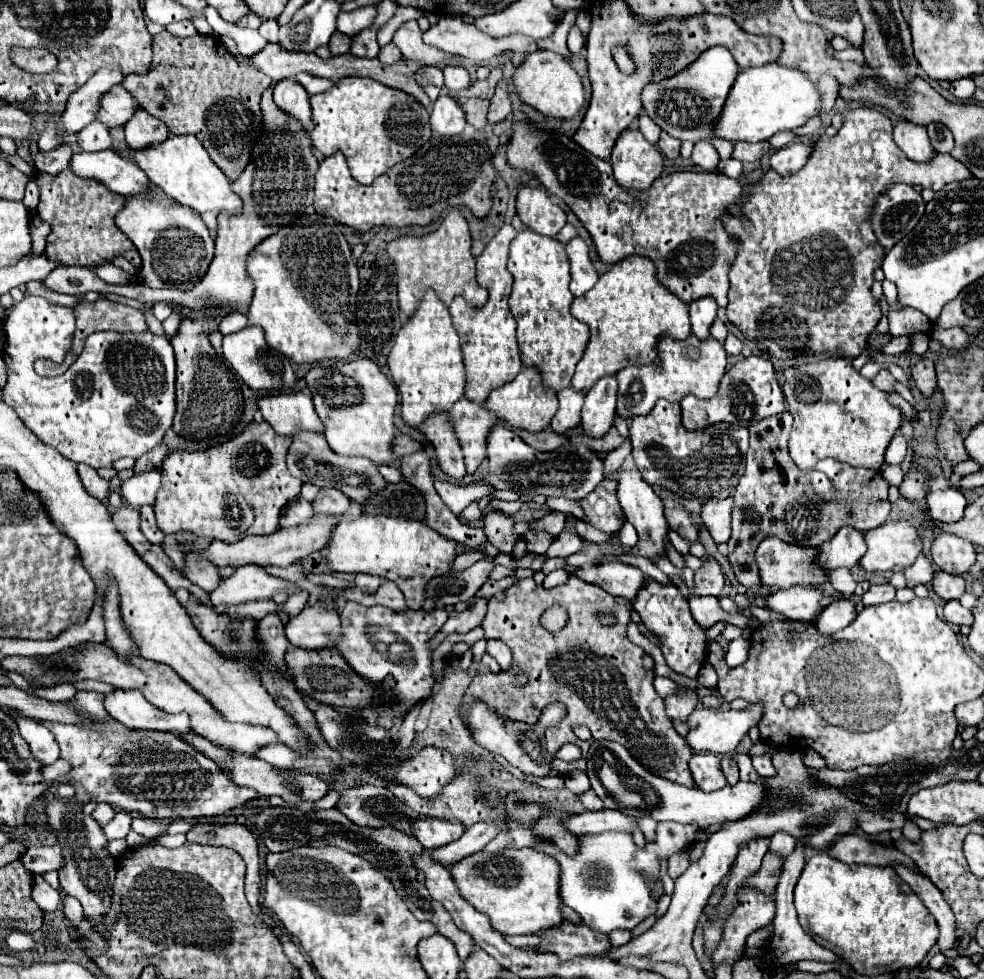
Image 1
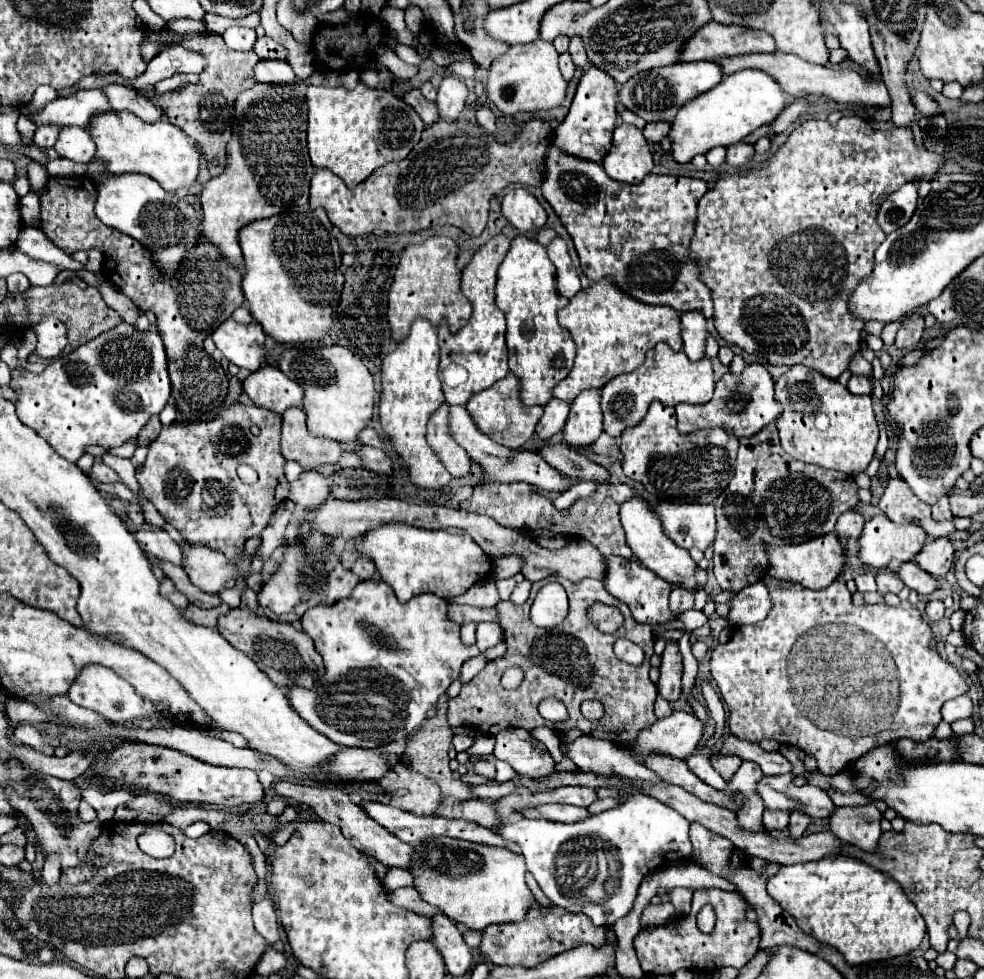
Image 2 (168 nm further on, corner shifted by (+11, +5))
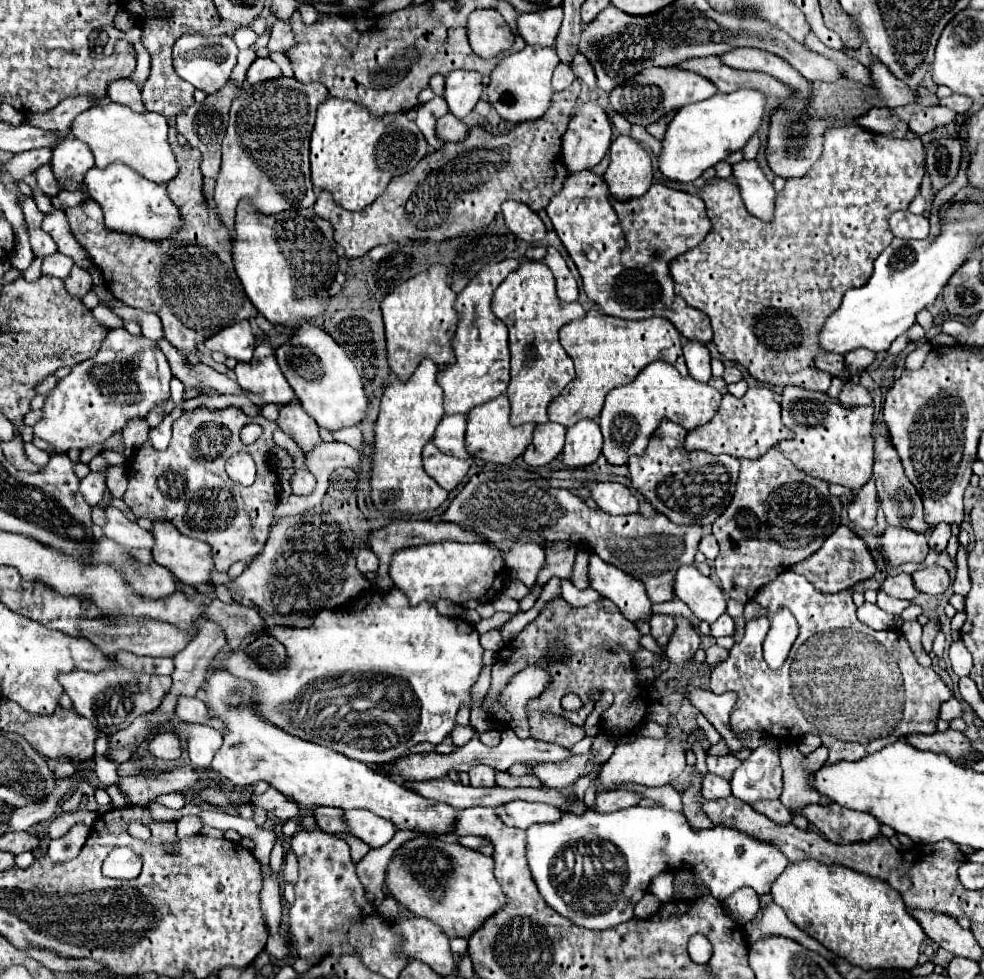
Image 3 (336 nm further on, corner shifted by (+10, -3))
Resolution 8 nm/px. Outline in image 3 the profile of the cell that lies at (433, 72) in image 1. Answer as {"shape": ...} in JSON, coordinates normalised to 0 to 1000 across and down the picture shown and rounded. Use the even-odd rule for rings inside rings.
{"shape":[[[442,98],[438,104],[428,106],[428,108],[424,110],[424,123],[422,123],[422,127],[426,129],[426,133],[430,135],[430,139],[434,141],[434,145],[436,145],[436,149],[438,149],[440,153],[448,153],[448,149],[450,149],[450,145],[444,141],[442,125],[444,125],[448,118],[452,118],[454,114],[456,114],[456,110],[454,110],[452,102],[446,100],[446,98]]]}

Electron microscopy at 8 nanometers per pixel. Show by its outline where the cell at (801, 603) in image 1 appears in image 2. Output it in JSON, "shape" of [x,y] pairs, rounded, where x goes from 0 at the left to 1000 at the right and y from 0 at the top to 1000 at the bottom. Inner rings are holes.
{"shape":[[[770,594],[762,597],[760,601],[754,601],[746,609],[746,613],[742,615],[742,627],[738,631],[744,635],[744,639],[768,637],[780,629],[783,621],[785,621],[783,605],[774,594]]]}

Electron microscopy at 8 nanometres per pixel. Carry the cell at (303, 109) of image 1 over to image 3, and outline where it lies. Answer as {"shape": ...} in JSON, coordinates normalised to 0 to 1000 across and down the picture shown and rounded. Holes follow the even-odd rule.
{"shape":[[[261,57],[261,59],[257,61],[257,65],[253,67],[249,82],[251,82],[253,86],[259,86],[259,84],[275,82],[275,80],[282,80],[282,78],[286,78],[284,67],[282,67],[275,59],[265,59],[265,57]]]}

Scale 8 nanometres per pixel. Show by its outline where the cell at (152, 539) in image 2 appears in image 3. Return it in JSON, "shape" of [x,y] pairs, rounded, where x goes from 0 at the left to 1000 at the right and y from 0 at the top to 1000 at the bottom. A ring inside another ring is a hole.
{"shape":[[[109,517],[107,527],[109,527],[109,533],[105,537],[105,543],[109,550],[129,560],[149,560],[149,562],[155,560],[155,547],[149,541],[141,539],[137,533],[129,531],[123,521]]]}

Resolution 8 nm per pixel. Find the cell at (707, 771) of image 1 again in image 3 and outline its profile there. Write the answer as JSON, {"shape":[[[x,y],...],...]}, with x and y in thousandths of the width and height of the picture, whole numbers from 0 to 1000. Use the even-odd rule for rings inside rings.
{"shape":[[[718,791],[714,795],[714,815],[729,817],[729,815],[739,815],[741,811],[743,811],[741,797],[733,793],[725,793],[725,791]]]}

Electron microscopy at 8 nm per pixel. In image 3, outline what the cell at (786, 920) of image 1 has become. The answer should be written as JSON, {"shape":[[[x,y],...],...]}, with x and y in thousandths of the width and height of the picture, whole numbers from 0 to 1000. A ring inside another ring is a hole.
{"shape":[[[810,760],[794,762],[794,784],[796,784],[796,811],[794,819],[808,829],[818,821],[832,819],[833,811],[826,805],[826,789],[840,778],[842,766],[832,762],[828,768],[816,772],[810,768]]]}

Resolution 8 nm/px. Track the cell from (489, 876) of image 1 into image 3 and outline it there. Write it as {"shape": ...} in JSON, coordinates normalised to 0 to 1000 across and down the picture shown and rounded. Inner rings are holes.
{"shape":[[[424,854],[414,858],[391,891],[391,909],[420,936],[434,938],[454,956],[475,958],[493,938],[509,930],[513,915],[501,895],[501,876],[464,860]]]}

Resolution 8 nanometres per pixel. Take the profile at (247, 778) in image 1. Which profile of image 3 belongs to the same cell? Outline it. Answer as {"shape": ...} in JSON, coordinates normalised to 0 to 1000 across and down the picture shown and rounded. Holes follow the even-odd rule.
{"shape":[[[324,823],[320,825],[320,838],[324,842],[324,846],[328,850],[334,850],[334,852],[342,852],[342,850],[353,850],[351,846],[351,840],[347,840],[347,827],[345,825],[330,825],[330,823]]]}

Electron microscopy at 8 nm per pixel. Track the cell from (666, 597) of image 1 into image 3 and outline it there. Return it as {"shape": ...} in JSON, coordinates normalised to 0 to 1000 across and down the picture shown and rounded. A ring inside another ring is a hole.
{"shape":[[[601,566],[599,570],[597,588],[601,601],[607,603],[613,611],[621,613],[637,633],[647,635],[662,629],[662,615],[647,590],[631,584],[623,576],[613,574],[605,566]]]}

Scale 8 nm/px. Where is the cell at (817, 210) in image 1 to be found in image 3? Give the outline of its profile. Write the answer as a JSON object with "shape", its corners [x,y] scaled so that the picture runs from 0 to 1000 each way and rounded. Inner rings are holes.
{"shape":[[[857,129],[857,131],[847,131],[838,137],[838,151],[836,151],[836,159],[834,163],[824,172],[822,180],[810,182],[810,184],[800,184],[798,194],[794,198],[790,198],[788,204],[788,223],[784,229],[777,229],[773,225],[769,225],[767,221],[763,221],[757,210],[755,204],[751,200],[751,192],[747,186],[741,184],[727,184],[723,188],[716,188],[710,192],[710,202],[716,206],[721,223],[725,227],[725,235],[721,237],[721,241],[706,253],[698,255],[696,259],[688,261],[686,266],[682,266],[680,270],[680,278],[682,284],[686,288],[686,298],[696,304],[696,308],[712,319],[716,319],[723,325],[723,333],[727,339],[727,353],[731,358],[731,362],[743,370],[751,370],[753,374],[759,376],[759,380],[769,388],[769,390],[779,390],[786,394],[812,394],[818,398],[832,398],[832,400],[840,400],[842,392],[845,392],[845,384],[840,380],[834,380],[830,376],[826,376],[826,364],[830,364],[834,360],[834,355],[830,355],[830,339],[832,333],[853,315],[857,300],[865,294],[875,294],[881,290],[881,286],[887,280],[887,268],[891,266],[891,261],[901,253],[901,249],[908,245],[908,237],[903,235],[903,223],[910,215],[920,215],[928,204],[926,200],[932,198],[936,184],[940,180],[940,153],[934,141],[928,143],[910,143],[903,139],[895,139],[889,135],[883,135],[875,129]]]}

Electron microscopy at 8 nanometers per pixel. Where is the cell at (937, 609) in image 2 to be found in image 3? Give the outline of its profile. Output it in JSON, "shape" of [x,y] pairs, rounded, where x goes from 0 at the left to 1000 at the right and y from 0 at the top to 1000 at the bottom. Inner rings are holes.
{"shape":[[[946,633],[944,637],[938,639],[938,662],[940,666],[946,666],[946,658],[952,650],[952,644],[954,644],[954,635],[952,633]]]}

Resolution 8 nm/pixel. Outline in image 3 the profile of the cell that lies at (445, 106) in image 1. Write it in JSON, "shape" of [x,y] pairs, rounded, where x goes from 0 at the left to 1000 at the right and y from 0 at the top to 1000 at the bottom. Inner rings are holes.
{"shape":[[[462,72],[454,78],[452,102],[456,106],[456,112],[464,121],[473,121],[483,110],[489,100],[489,94],[489,76],[483,72]]]}

